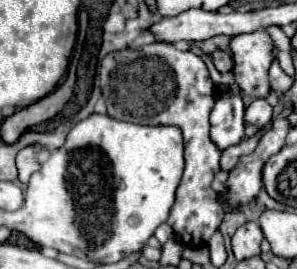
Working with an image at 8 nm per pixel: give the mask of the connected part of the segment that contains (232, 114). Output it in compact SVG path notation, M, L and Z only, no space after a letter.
M237 92L219 94L211 112L211 140L219 150L225 150L243 140L243 112L245 106Z

